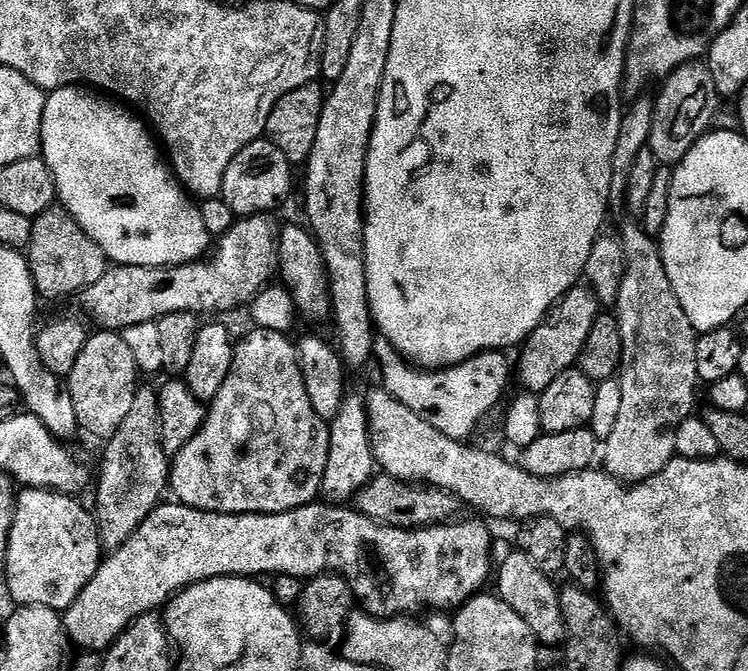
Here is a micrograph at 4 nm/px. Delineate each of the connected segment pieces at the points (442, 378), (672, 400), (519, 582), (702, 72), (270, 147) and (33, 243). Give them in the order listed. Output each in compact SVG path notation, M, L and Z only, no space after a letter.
M377 339L375 363L380 363L380 380L383 391L388 392L402 406L414 410L418 418L426 418L434 430L461 442L476 432L476 427L495 410L508 388L508 375L514 368L508 365L503 351L480 352L466 362L443 370L417 370L396 351L390 341Z
M639 223L626 225L618 232L618 239L624 255L624 277L622 290L614 305L614 315L622 330L622 358L618 373L622 386L622 407L618 413L618 423L602 444L602 468L620 483L633 486L659 476L676 456L674 434L678 426L693 415L696 388L700 384L696 349L698 333L690 318L686 318L686 310L682 310L682 302L678 302L674 286L670 286L659 243L647 236Z
M514 550L504 562L498 565L494 572L495 591L500 599L526 622L526 626L532 631L532 637L536 639L537 645L548 648L563 645L566 639L566 629L564 626L564 615L560 605L560 588L555 584L553 577L542 574L526 554L519 550Z
M700 62L683 64L670 73L659 88L660 97L655 97L652 110L654 122L648 148L654 154L657 165L675 166L682 158L686 158L686 154L690 154L700 137L708 135L713 127L712 119L716 116L716 107L722 104L722 97L716 93L710 70Z
M261 138L243 148L238 158L230 162L224 175L222 198L238 218L275 213L275 208L292 192L292 172L294 166L282 150L266 138Z
M62 206L50 207L33 219L26 255L36 291L48 300L64 300L75 292L87 293L108 273L110 267L107 254Z

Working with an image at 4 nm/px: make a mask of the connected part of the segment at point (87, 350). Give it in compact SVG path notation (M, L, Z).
M100 330L97 333L97 336L96 333L89 335L82 354L78 354L78 362L74 362L74 370L66 378L66 390L74 402L74 414L80 423L79 431L89 432L90 435L97 436L100 442L107 442L114 434L118 434L122 422L126 422L126 414L130 414L130 406L134 406L138 373L134 354L130 351L130 346L126 346L120 332Z

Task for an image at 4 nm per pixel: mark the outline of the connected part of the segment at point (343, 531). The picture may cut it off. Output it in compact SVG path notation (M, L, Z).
M169 502L161 503L160 507L153 510L150 515L146 518L146 522L142 522L142 526L138 526L138 530L135 534L130 538L130 542L126 542L119 548L118 551L105 555L103 559L100 561L100 569L94 574L94 578L90 578L90 582L87 586L82 590L82 594L78 594L78 598L69 608L63 613L64 618L64 631L68 633L69 641L74 645L77 644L80 647L80 650L83 650L88 654L103 654L108 651L109 648L112 647L113 644L116 643L116 640L124 631L127 630L129 626L131 626L136 619L140 616L147 616L149 614L155 613L157 610L163 609L165 605L167 605L168 601L172 599L172 597L177 596L179 592L185 592L187 588L190 586L194 586L195 584L201 584L202 582L206 582L207 580L213 580L214 578L218 578L219 576L246 576L249 578L260 578L260 575L265 572L268 575L268 578L275 578L278 576L293 576L294 578L298 578L299 580L303 580L305 582L311 580L313 577L323 576L325 574L335 574L337 576L344 577L346 583L350 586L350 590L356 596L356 603L359 605L363 611L367 612L369 616L376 616L379 620L395 620L397 618L407 617L409 614L416 614L412 612L424 612L427 613L431 610L433 613L447 613L449 610L459 609L461 606L468 603L469 600L472 599L473 596L483 593L485 591L484 583L489 583L490 577L494 572L494 561L492 554L492 547L494 543L494 536L491 536L488 533L488 528L481 522L479 519L476 520L464 520L461 524L456 524L457 522L449 522L447 524L437 524L433 525L430 528L391 528L390 526L386 526L385 524L376 524L373 520L368 520L365 516L361 515L358 510L353 510L348 506L333 506L328 502L313 502L311 504L307 504L304 508L296 508L293 512L283 512L282 514L274 514L273 516L227 516L226 514L218 514L217 512L203 512L202 510L194 510L193 508L188 508L186 505L179 502L171 502L172 504L168 504Z

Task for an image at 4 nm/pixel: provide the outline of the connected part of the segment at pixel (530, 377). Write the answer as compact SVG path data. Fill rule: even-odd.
M577 286L571 292L565 294L560 299L559 304L552 309L547 320L543 324L539 324L531 336L524 341L520 352L520 368L518 364L518 376L520 372L521 389L527 390L532 394L544 392L550 386L550 382L554 382L554 378L558 378L563 372L571 372L577 367L580 355L582 354L582 346L586 346L586 338L590 338L590 330L594 330L594 322L602 315L602 305L597 300L592 289L587 286Z

